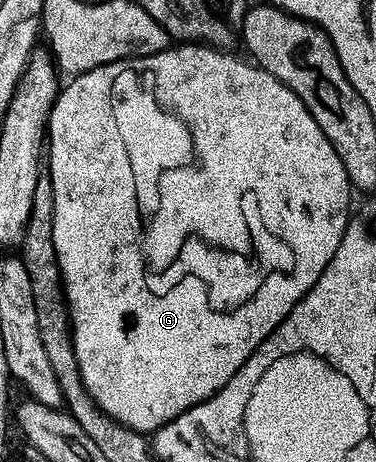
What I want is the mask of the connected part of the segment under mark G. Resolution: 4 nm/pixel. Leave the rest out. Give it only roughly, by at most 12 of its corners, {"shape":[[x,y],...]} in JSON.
{"shape":[[179,43],[47,121],[79,374],[154,434],[333,259],[292,89]]}

